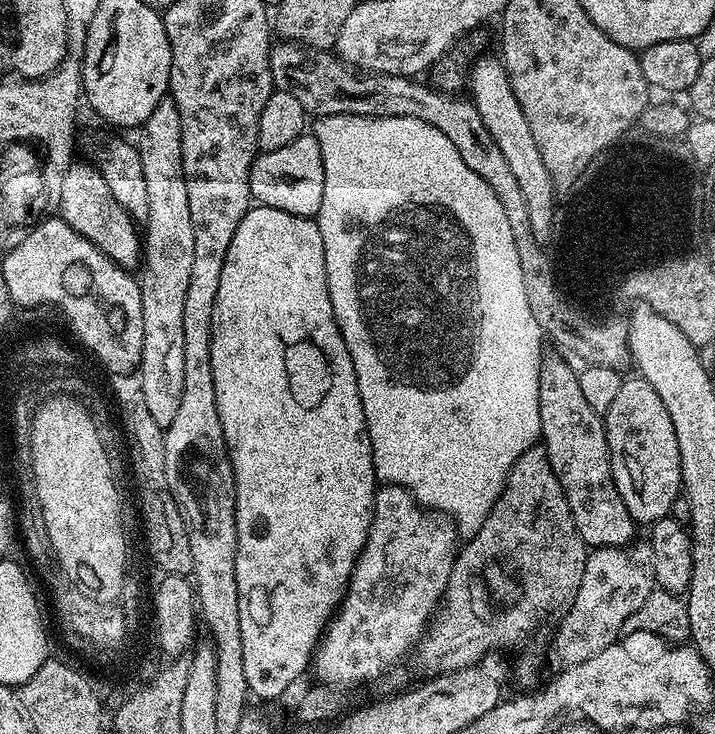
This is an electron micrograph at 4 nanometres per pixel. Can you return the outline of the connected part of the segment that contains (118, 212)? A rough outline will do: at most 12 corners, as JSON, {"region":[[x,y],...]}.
{"region":[[74,162],[58,212],[115,264],[141,263],[141,233],[95,163]]}

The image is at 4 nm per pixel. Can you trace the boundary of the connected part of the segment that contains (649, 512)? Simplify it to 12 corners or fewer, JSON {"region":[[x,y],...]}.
{"region":[[625,379],[603,418],[614,486],[650,526],[682,495],[674,422]]}

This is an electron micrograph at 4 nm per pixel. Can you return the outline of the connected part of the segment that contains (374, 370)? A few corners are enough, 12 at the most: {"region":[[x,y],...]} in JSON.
{"region":[[323,144],[376,479],[486,522],[542,333],[449,144]]}

